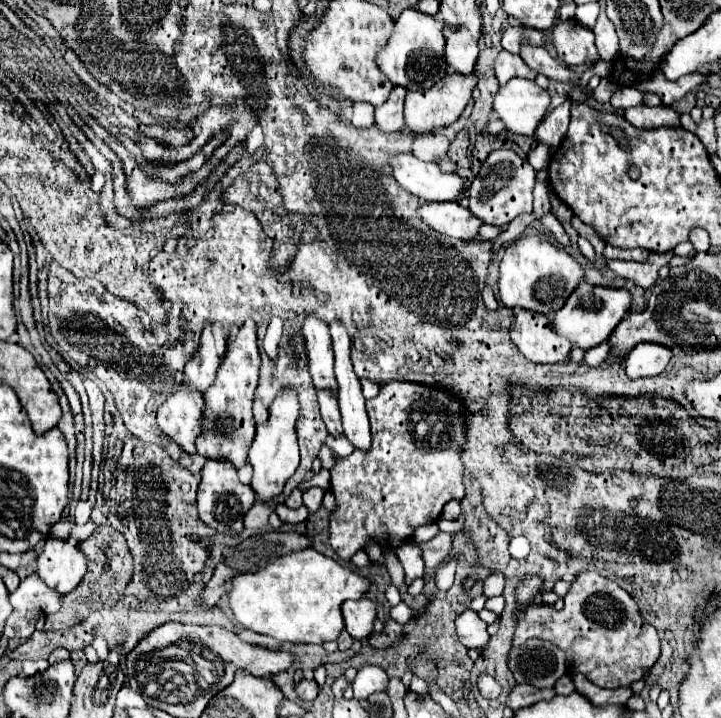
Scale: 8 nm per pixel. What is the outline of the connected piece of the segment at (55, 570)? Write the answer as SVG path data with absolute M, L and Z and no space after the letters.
M47 539L37 557L37 575L53 591L71 593L87 571L85 555L71 541Z

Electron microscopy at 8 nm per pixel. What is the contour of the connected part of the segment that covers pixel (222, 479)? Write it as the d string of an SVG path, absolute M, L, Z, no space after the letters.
M207 459L201 471L201 483L197 489L199 517L221 533L239 533L243 529L243 515L253 507L255 491L243 485L237 477L237 469L225 459Z

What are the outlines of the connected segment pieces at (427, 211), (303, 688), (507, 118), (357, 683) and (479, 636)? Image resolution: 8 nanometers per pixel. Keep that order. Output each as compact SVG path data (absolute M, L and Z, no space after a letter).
M455 201L421 203L417 207L417 213L431 229L461 241L473 239L477 235L477 229L481 227L481 219L471 215L469 209L461 207Z
M303 679L303 681L297 683L295 693L297 693L297 697L303 699L303 701L313 701L313 699L317 697L317 693L319 693L319 685L317 685L315 681L307 681L307 679Z
M511 79L507 85L499 87L493 101L493 111L505 123L505 129L531 139L547 107L547 91L529 79Z
M365 665L357 671L357 677L353 681L353 693L357 701L367 699L373 693L385 693L389 683L389 675L375 665Z
M467 609L457 615L457 637L465 647L485 647L489 643L487 623L479 619L479 615L473 609Z

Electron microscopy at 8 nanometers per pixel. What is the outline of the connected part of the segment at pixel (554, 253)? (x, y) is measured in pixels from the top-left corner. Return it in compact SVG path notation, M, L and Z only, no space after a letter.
M527 235L513 241L505 249L505 255L499 265L499 279L497 279L499 303L509 309L519 307L519 309L549 315L563 307L565 299L577 287L581 277L583 277L583 269L565 249L555 247L537 235Z

